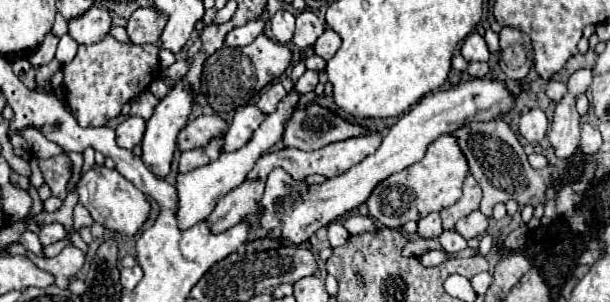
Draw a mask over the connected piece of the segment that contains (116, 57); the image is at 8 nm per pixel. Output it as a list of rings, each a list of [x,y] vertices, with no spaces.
[[[110,34],[104,40],[88,46],[78,46],[72,62],[64,64],[64,86],[68,90],[66,102],[80,122],[80,126],[104,126],[110,118],[122,112],[122,106],[142,94],[160,76],[158,46],[132,46],[118,42]]]

